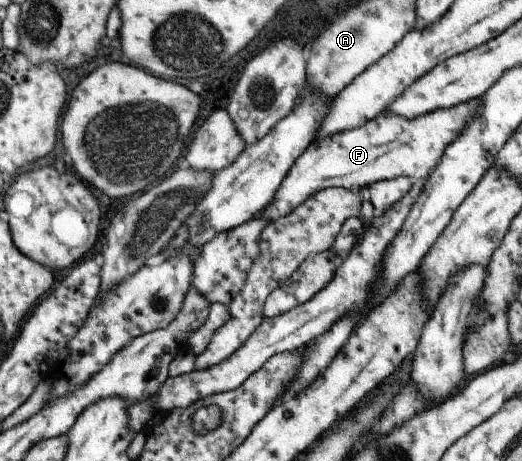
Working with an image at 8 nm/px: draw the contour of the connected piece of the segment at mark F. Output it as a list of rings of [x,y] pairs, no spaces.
[[[475,97],[410,119],[383,111],[354,129],[339,131],[317,142],[311,141],[295,162],[292,162],[274,197],[257,217],[263,217],[267,222],[274,221],[290,213],[314,192],[327,187],[355,193],[383,179],[426,179],[437,166],[444,148],[460,134],[460,130],[472,116],[472,111],[478,108],[479,102],[480,98]]]

